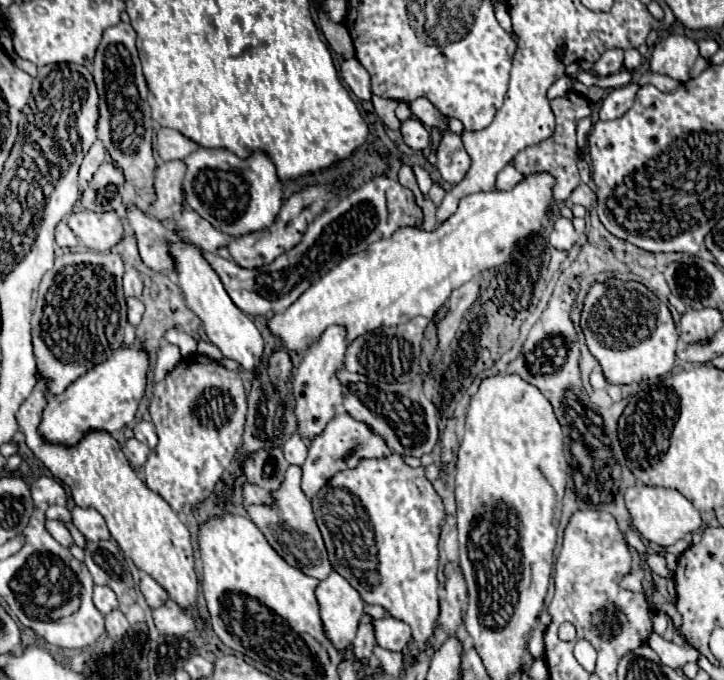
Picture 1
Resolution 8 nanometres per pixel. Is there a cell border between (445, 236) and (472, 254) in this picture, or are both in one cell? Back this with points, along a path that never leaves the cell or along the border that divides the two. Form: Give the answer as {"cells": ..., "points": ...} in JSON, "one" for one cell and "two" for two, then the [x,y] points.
{"cells":"one","points":[[457,248]]}

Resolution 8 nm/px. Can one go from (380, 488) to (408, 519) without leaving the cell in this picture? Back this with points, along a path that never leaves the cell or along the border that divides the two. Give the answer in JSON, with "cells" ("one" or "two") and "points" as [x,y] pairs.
{"cells":"one","points":[[393,518]]}

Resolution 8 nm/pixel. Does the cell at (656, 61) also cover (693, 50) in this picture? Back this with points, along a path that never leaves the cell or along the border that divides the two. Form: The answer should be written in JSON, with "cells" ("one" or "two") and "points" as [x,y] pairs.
{"cells":"one","points":[[675,48]]}

